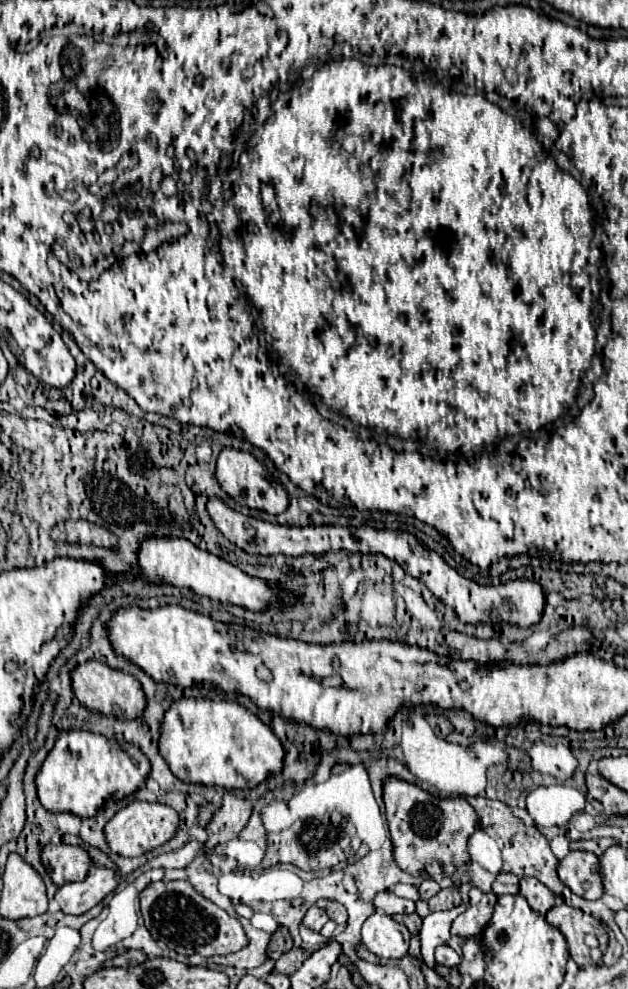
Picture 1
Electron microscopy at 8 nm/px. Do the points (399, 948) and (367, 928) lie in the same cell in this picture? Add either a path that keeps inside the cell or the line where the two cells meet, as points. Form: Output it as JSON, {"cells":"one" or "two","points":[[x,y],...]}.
{"cells":"one","points":[[396,941],[378,925]]}

